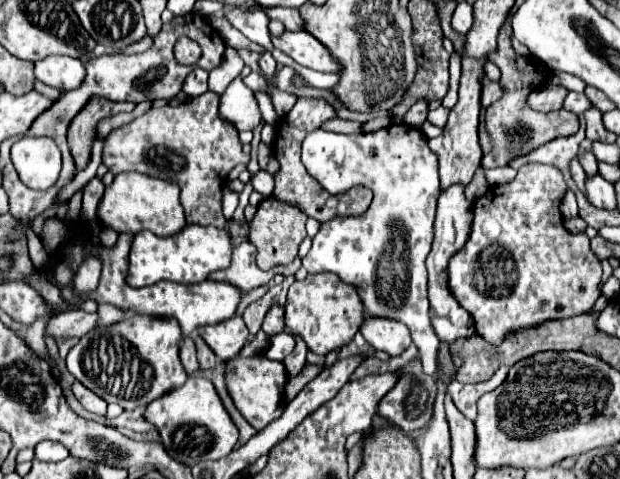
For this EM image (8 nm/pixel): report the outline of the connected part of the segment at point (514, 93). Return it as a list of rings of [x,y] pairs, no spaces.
[[[508,18],[500,30],[500,36],[498,36],[498,54],[494,54],[494,58],[490,58],[490,62],[500,66],[500,70],[502,70],[500,84],[506,88],[506,96],[502,96],[498,102],[494,102],[486,110],[486,128],[494,140],[494,150],[488,156],[492,156],[498,166],[506,166],[512,158],[528,154],[530,150],[538,148],[540,144],[544,144],[552,138],[570,136],[578,130],[578,116],[564,108],[548,112],[548,114],[542,114],[542,112],[528,108],[526,96],[534,88],[540,86],[540,80],[542,80],[540,74],[544,68],[540,64],[536,64],[532,58],[528,58],[528,62],[526,62],[514,54],[512,44],[510,44],[510,36],[512,36],[510,32],[512,30],[510,30],[510,18]]]

